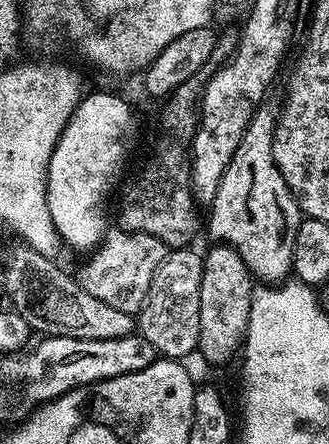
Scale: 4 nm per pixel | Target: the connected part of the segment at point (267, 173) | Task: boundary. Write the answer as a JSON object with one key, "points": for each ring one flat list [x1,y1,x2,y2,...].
{"points":[[263,104,254,109,252,120,220,180,220,188,213,202,209,203,210,234,214,240,222,241,233,247,251,275,260,280,282,280,291,273,292,248,296,240,296,228,303,220,294,193,288,188,284,176,274,159,274,130,278,127,280,110,277,105]]}

